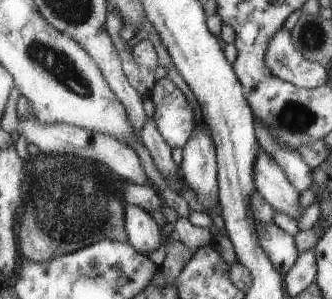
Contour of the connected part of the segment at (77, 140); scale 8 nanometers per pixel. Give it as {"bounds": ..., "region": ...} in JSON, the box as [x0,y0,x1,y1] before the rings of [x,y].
{"bounds":[20,113,153,186],"region":[[[32,113],[29,118],[23,118],[23,128],[20,131],[27,141],[37,144],[41,150],[41,154],[78,154],[88,159],[93,159],[97,163],[102,163],[117,175],[124,178],[127,182],[138,184],[139,186],[153,186],[148,183],[149,178],[145,174],[143,165],[139,160],[139,156],[128,144],[121,144],[117,138],[113,136],[105,136],[99,132],[87,130],[87,128],[79,128],[70,124],[43,124],[39,118],[35,118]]]}

